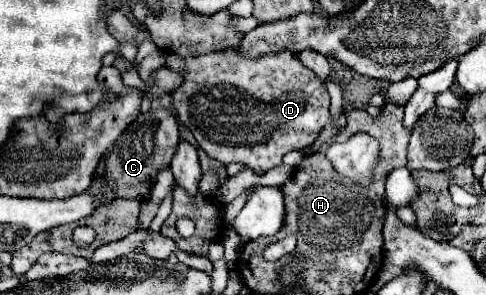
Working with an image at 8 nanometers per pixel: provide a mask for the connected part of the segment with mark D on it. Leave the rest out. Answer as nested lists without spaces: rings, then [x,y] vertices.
[[[234,50],[212,52],[196,58],[168,54],[166,66],[184,74],[184,84],[172,92],[178,120],[194,134],[196,144],[210,158],[222,164],[242,162],[256,174],[266,174],[268,170],[282,164],[282,156],[286,152],[312,146],[320,130],[330,124],[330,94],[326,86],[312,70],[302,66],[298,56],[292,52],[268,54],[254,60],[240,58]]]

